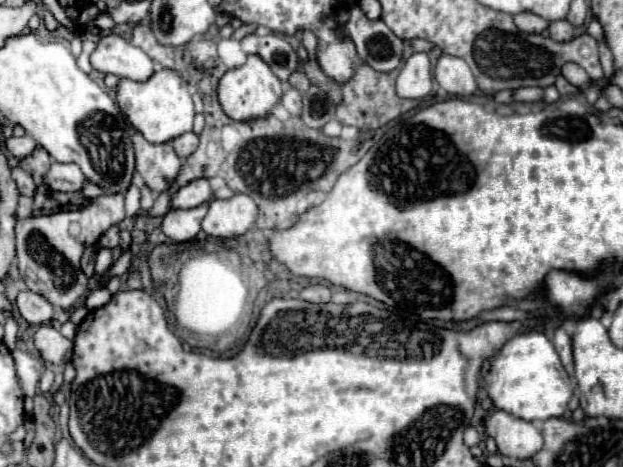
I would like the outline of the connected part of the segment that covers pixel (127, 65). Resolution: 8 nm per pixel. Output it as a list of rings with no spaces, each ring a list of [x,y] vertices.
[[[103,34],[91,54],[91,66],[103,74],[115,74],[143,82],[155,72],[153,60],[117,34]]]

